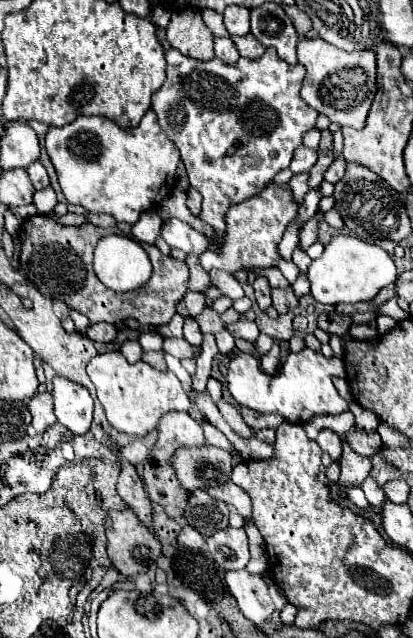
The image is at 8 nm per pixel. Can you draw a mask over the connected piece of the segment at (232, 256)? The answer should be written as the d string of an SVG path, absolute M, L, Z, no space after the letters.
M273 181L267 183L267 187L253 195L251 199L233 205L227 213L227 237L220 255L211 251L205 251L199 259L205 271L211 269L225 269L229 273L239 271L243 267L277 267L289 283L293 283L299 277L299 269L293 262L281 259L279 255L279 241L285 233L285 229L297 219L299 203L293 199L293 193L289 185L275 185Z

